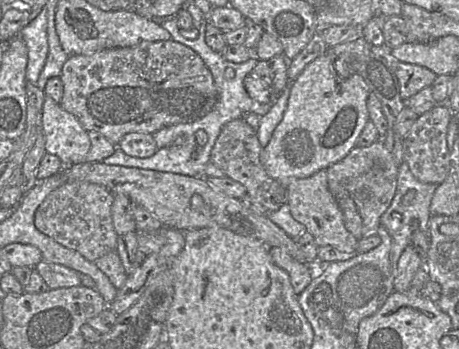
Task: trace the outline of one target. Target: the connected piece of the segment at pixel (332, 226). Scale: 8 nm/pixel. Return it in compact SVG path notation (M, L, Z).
M326 169L301 179L291 181L286 186L287 204L295 220L303 224L311 233L319 247L332 246L341 252L358 253L358 239L354 237L344 224L344 215L328 186Z

